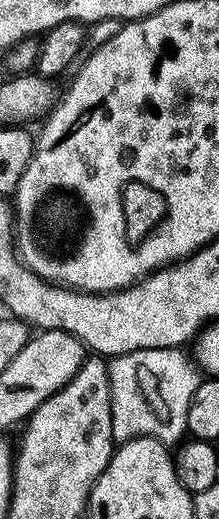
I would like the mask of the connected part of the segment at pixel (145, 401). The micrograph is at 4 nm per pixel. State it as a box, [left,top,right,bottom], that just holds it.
[109,348,200,444]

